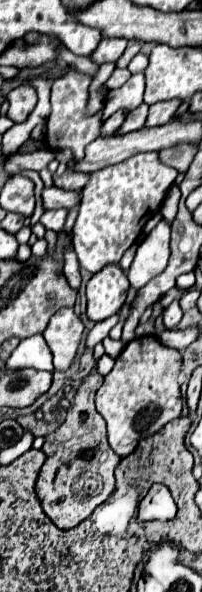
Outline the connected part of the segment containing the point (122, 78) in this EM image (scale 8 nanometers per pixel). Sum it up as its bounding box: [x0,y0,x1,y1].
[105,68,131,90]

